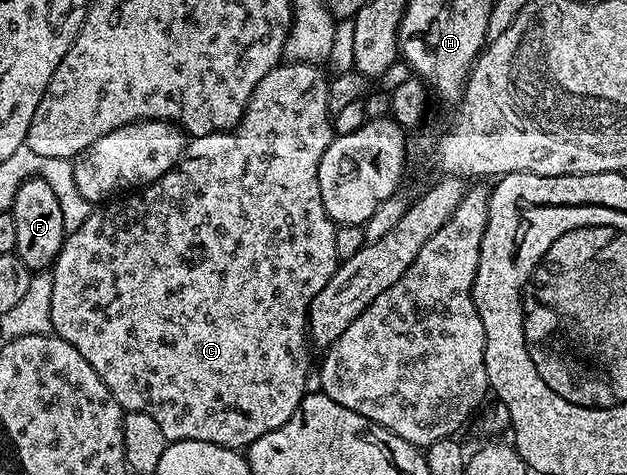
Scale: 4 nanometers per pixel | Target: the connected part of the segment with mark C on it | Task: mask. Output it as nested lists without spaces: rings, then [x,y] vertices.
[[[285,61],[271,69],[249,98],[247,109],[243,117],[237,123],[232,131],[216,131],[210,135],[198,135],[190,138],[185,145],[185,152],[181,155],[181,160],[173,170],[167,172],[162,179],[157,179],[153,183],[148,183],[146,187],[134,190],[124,197],[114,198],[104,205],[98,206],[79,225],[79,229],[68,232],[65,236],[65,243],[61,247],[59,257],[51,268],[53,284],[51,285],[51,325],[53,326],[52,334],[67,341],[68,345],[73,345],[75,349],[83,355],[88,365],[91,365],[95,373],[102,379],[103,384],[119,401],[119,405],[126,412],[142,411],[147,413],[147,417],[159,421],[159,429],[163,429],[163,437],[166,441],[174,439],[186,439],[187,441],[211,441],[220,447],[231,447],[234,449],[248,449],[263,433],[271,433],[271,429],[279,429],[283,421],[287,421],[295,413],[295,409],[301,404],[301,398],[307,393],[305,387],[309,383],[309,351],[310,344],[307,342],[307,328],[309,326],[309,306],[311,301],[315,301],[315,293],[331,281],[331,277],[337,272],[339,260],[337,257],[337,227],[333,218],[323,209],[323,197],[319,193],[319,161],[323,161],[323,153],[329,148],[335,136],[333,134],[333,125],[331,122],[331,112],[329,110],[329,80],[330,76],[316,63],[298,63],[296,61]]]

